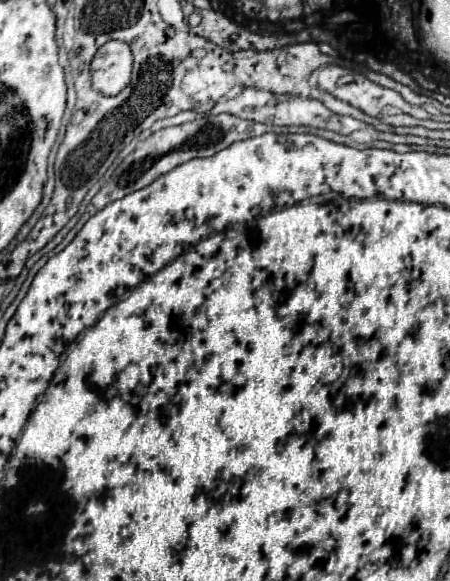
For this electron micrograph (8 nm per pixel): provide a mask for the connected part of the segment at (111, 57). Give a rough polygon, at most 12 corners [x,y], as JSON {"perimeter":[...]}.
{"perimeter":[[124,41],[102,45],[90,64],[94,89],[120,93],[132,71]]}

